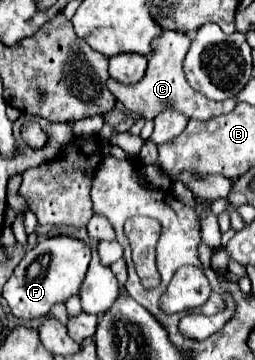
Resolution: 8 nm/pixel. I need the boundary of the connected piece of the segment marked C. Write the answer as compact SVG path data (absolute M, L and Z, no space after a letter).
M164 32L162 36L156 38L156 42L152 42L152 54L150 54L144 78L138 84L120 84L118 80L110 78L108 84L106 84L108 90L114 94L114 98L118 102L122 102L122 106L128 112L134 112L134 114L138 114L146 120L154 120L164 110L178 110L186 118L198 118L198 120L206 120L210 116L230 112L236 106L234 98L214 102L214 100L194 92L186 84L186 78L184 78L184 72L182 72L182 60L184 60L184 56L190 48L190 40L192 40L190 36L182 36L180 32Z

